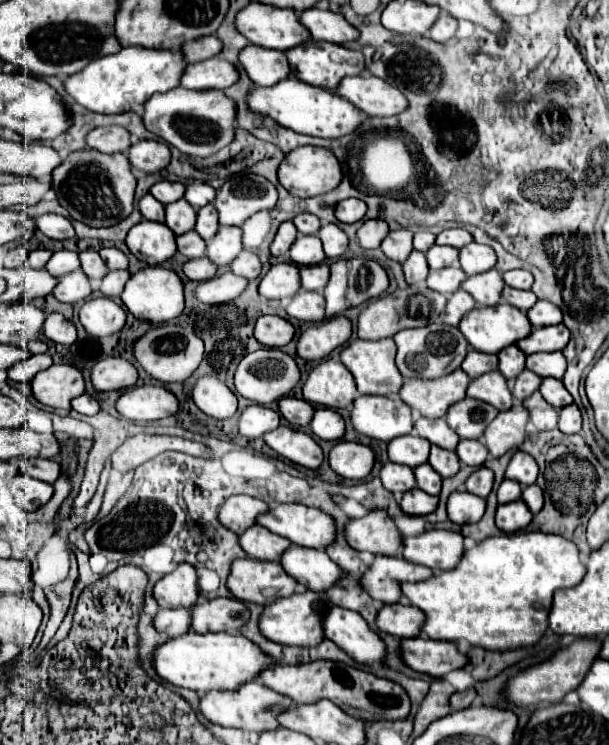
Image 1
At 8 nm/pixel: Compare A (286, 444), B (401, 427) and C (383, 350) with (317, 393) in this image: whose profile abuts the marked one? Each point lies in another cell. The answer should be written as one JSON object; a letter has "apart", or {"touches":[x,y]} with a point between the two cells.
{"A":"apart","B":{"touches":[353,401]},"C":{"touches":[351,374]}}

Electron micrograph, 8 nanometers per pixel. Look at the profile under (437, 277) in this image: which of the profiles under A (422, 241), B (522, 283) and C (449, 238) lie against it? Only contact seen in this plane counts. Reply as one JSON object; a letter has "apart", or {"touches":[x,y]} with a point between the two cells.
{"A":"apart","B":"apart","C":"apart"}

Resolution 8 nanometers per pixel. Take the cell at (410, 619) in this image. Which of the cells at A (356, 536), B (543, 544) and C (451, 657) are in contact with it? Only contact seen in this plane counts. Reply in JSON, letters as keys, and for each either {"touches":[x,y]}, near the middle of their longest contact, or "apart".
{"A":"apart","B":{"touches":[422,610]},"C":{"touches":[411,637]}}

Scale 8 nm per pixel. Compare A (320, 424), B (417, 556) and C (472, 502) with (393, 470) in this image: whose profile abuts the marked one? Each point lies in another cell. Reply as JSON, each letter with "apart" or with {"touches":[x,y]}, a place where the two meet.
{"A":"apart","B":"apart","C":"apart"}

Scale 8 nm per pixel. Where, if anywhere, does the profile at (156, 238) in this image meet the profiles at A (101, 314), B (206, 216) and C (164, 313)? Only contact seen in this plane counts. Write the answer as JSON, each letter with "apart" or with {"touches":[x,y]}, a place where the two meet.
{"A":"apart","B":"apart","C":{"touches":[155,265]}}

